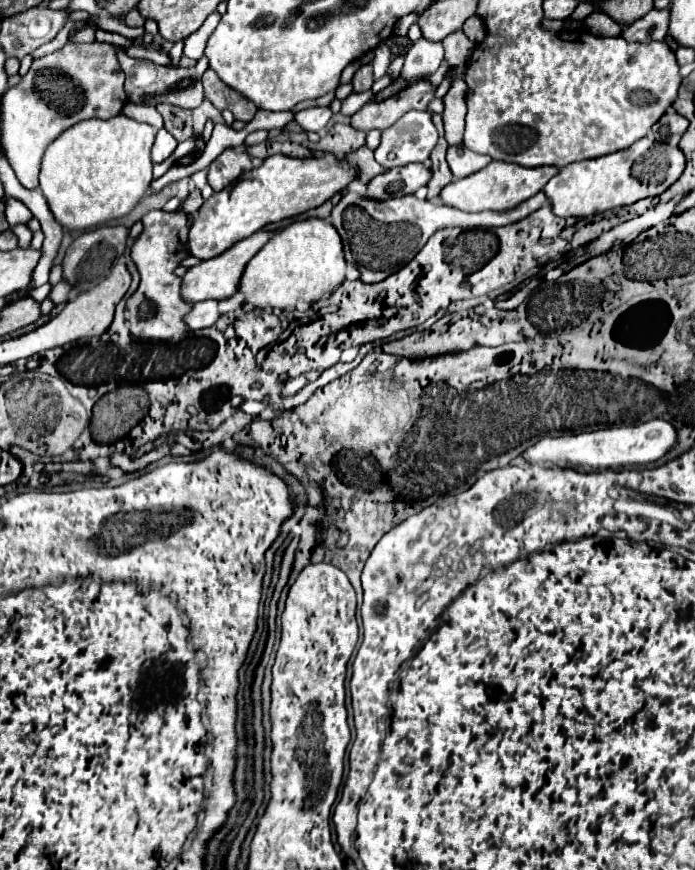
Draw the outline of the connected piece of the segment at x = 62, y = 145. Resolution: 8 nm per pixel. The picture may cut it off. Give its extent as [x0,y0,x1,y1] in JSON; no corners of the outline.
[41,115,155,229]

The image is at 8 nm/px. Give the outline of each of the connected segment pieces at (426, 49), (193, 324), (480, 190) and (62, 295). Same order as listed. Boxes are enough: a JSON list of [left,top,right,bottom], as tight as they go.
[[401,39,443,83],[185,301,219,331],[439,161,557,213],[49,283,71,305]]

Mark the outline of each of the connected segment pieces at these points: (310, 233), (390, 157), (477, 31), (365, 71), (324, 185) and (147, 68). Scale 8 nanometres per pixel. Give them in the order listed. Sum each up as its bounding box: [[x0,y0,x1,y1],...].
[[239,219,345,313],[375,111,439,169],[463,17,485,43],[353,65,373,91],[189,157,359,261],[117,49,209,109]]

